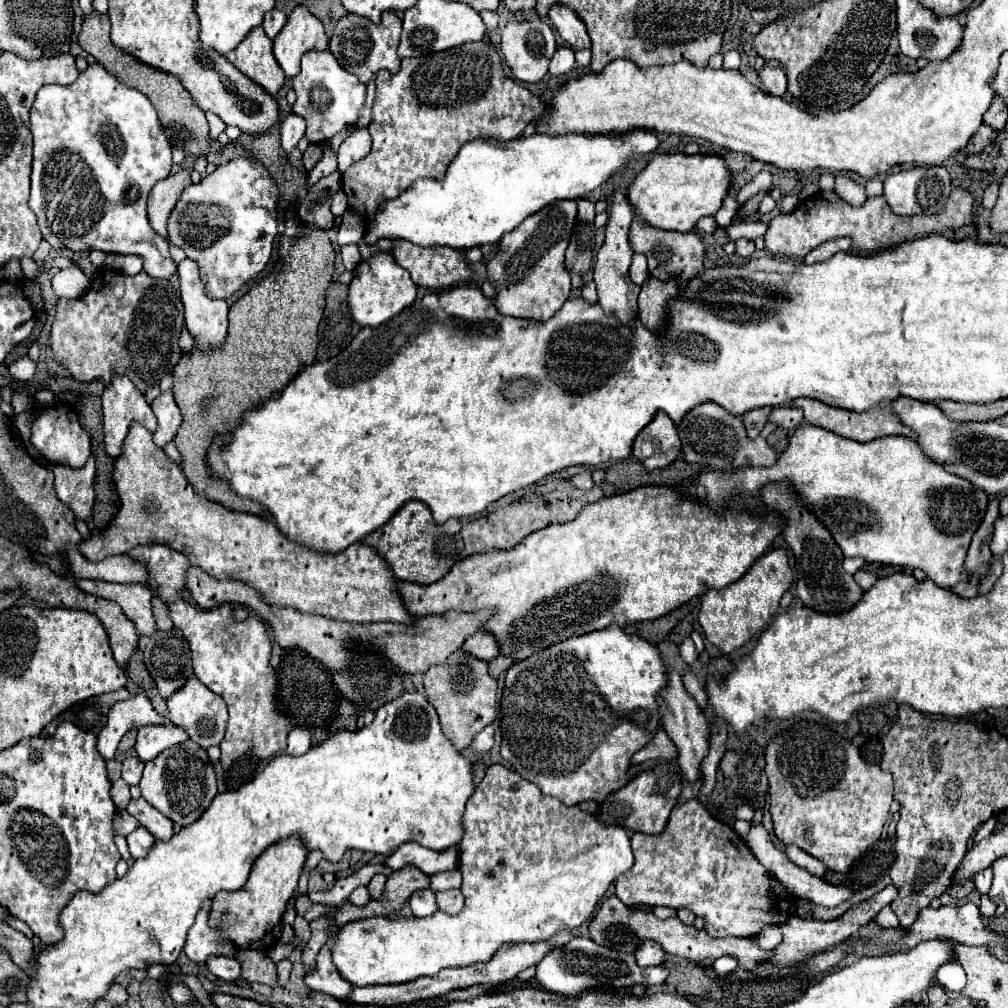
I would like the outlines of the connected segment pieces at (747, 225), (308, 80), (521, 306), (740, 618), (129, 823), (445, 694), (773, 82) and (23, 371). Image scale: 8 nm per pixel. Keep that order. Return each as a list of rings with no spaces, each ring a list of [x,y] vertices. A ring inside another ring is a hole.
[[[740,222],[728,228],[728,238],[730,240],[738,240],[738,238],[758,240],[758,238],[764,238],[766,230],[768,230],[766,222]]]
[[[328,50],[304,54],[302,72],[292,80],[292,88],[296,92],[292,112],[306,120],[306,140],[310,144],[320,144],[336,132],[356,126],[366,102],[366,84],[362,84],[356,74],[344,70]]]
[[[564,200],[532,214],[514,232],[500,240],[498,254],[488,262],[488,280],[496,286],[494,306],[504,316],[550,320],[570,296],[570,274],[564,268],[568,240],[576,226],[578,208],[574,200]]]
[[[774,548],[762,554],[738,582],[732,582],[722,590],[708,590],[702,596],[698,620],[706,638],[726,654],[744,646],[750,638],[760,634],[770,624],[770,618],[774,616],[780,598],[790,588],[790,584],[792,572],[788,566],[786,550]]]
[[[120,810],[120,812],[116,814],[116,818],[114,818],[114,832],[116,832],[118,836],[128,836],[128,834],[134,832],[138,826],[140,826],[140,824],[138,824],[126,810]]]
[[[462,650],[454,652],[444,664],[432,666],[424,674],[426,696],[430,698],[432,706],[440,716],[444,736],[458,752],[464,752],[472,742],[474,734],[496,718],[496,688],[498,682],[490,678],[488,664],[464,654]]]
[[[762,68],[760,82],[764,84],[766,92],[770,92],[774,96],[786,94],[786,74],[782,68]]]
[[[22,356],[18,362],[10,364],[8,370],[16,380],[32,380],[36,374],[36,362],[30,360],[28,356]]]

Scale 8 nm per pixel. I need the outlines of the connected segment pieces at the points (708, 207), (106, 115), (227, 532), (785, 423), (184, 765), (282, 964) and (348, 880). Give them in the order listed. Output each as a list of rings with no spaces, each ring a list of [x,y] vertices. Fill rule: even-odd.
[[[684,152],[678,154],[656,154],[650,164],[636,176],[628,190],[628,200],[632,204],[634,216],[654,228],[662,230],[676,230],[676,232],[688,232],[696,226],[696,222],[704,216],[712,216],[720,210],[722,198],[728,194],[728,188],[732,184],[732,176],[720,156],[710,154],[694,154],[688,156]]]
[[[92,64],[88,66],[74,84],[70,86],[44,86],[38,90],[36,94],[36,100],[32,104],[32,110],[30,110],[30,130],[32,130],[32,136],[34,136],[34,162],[32,162],[32,192],[30,192],[30,210],[38,216],[38,226],[42,230],[42,236],[44,240],[54,248],[54,250],[70,250],[72,254],[86,254],[90,250],[102,250],[106,254],[138,254],[142,256],[144,260],[144,272],[148,272],[148,276],[152,278],[170,278],[174,272],[176,272],[176,264],[174,262],[166,262],[170,258],[170,244],[164,236],[156,234],[150,226],[150,220],[148,220],[148,192],[152,190],[152,186],[158,182],[158,180],[164,180],[166,176],[170,176],[170,170],[172,170],[172,152],[170,152],[170,144],[162,132],[162,126],[160,126],[160,120],[158,120],[158,114],[154,110],[154,106],[150,104],[150,100],[138,92],[136,88],[130,88],[130,86],[124,86],[116,76],[112,76],[106,68],[102,68],[100,64]],[[132,186],[138,186],[136,188],[136,194],[134,198],[130,196],[130,190]]]
[[[138,422],[128,430],[112,478],[122,506],[100,536],[90,536],[80,544],[82,554],[92,562],[126,554],[136,546],[164,544],[184,554],[192,566],[202,568],[212,578],[236,580],[256,588],[268,604],[356,624],[412,622],[396,594],[392,572],[370,546],[356,542],[338,554],[310,552],[288,542],[272,520],[234,512],[206,500],[194,492],[182,466],[168,458],[162,448],[156,448],[152,434]]]
[[[778,406],[778,408],[774,408],[774,410],[770,412],[768,420],[770,420],[770,422],[774,422],[776,426],[784,428],[784,430],[794,430],[794,428],[798,428],[798,426],[802,424],[802,420],[804,420],[804,418],[802,418],[800,408]]]
[[[188,740],[184,744],[176,744],[174,748],[164,750],[154,760],[146,762],[140,790],[144,800],[148,800],[156,810],[168,816],[174,824],[190,826],[206,812],[212,798],[216,796],[214,766],[208,760],[206,750],[200,748],[196,742]]]
[[[284,958],[284,960],[280,960],[280,962],[276,964],[276,968],[278,968],[278,982],[280,982],[280,986],[286,986],[288,978],[290,978],[290,970],[292,970],[292,962],[290,962],[288,958]]]
[[[366,864],[366,866],[362,866],[358,872],[346,876],[346,878],[336,880],[330,890],[326,890],[326,892],[314,892],[314,894],[308,894],[308,896],[310,896],[310,900],[312,900],[314,904],[342,906],[342,904],[348,900],[348,896],[350,896],[352,890],[356,890],[358,886],[366,886],[368,880],[370,880],[374,874],[380,874],[380,872],[386,874],[386,876],[390,874],[390,870],[384,868],[382,864]]]

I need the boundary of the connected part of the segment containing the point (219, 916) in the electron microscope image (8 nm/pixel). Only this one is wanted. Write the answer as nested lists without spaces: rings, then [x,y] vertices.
[[[298,838],[282,840],[262,852],[252,866],[250,878],[244,888],[236,892],[216,894],[212,906],[212,926],[220,924],[224,928],[224,936],[228,936],[238,948],[253,948],[258,952],[267,953],[280,938],[280,916],[298,886],[298,876],[306,862],[306,854],[308,850],[304,850]]]

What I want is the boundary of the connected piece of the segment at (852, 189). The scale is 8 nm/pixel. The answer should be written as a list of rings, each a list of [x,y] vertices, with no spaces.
[[[836,176],[836,188],[834,188],[834,192],[842,200],[846,200],[848,204],[852,204],[852,206],[856,206],[856,204],[860,206],[866,200],[864,188],[858,182],[854,182],[852,178],[848,178],[848,176]]]

